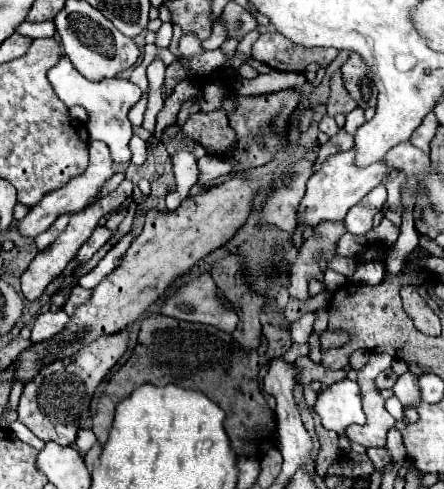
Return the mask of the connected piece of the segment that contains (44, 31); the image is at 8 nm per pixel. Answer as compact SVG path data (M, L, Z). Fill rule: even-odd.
M24 21L24 23L20 23L16 27L16 33L32 37L32 39L46 39L46 37L54 37L56 29L54 29L52 21L44 21L44 23L28 23L28 21Z

